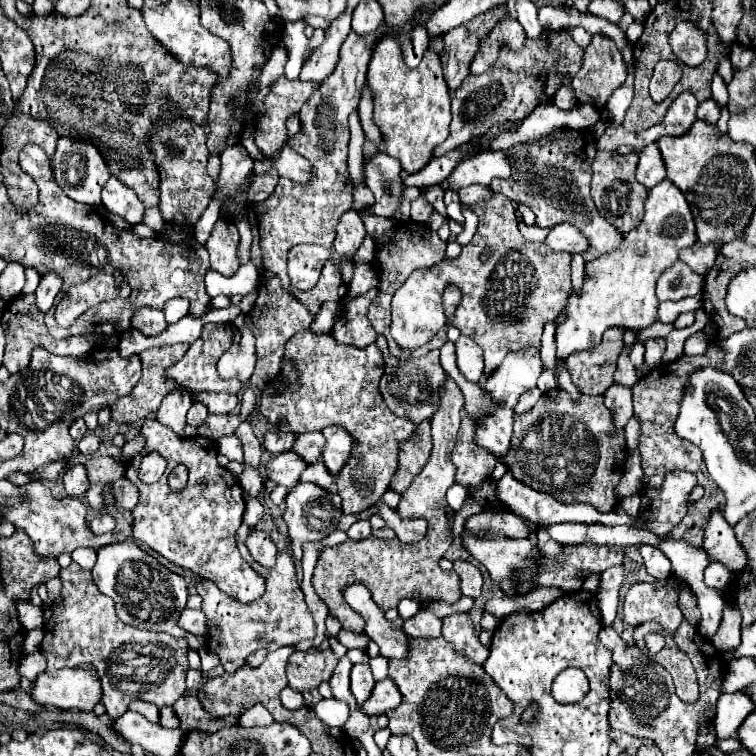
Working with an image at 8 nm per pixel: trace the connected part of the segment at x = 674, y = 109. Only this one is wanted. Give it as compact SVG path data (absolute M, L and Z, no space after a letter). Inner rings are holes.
M684 92L680 94L672 106L666 112L666 118L660 126L654 126L654 136L682 136L684 132L688 132L688 128L692 126L692 122L696 120L696 108L698 108L698 100L694 94Z

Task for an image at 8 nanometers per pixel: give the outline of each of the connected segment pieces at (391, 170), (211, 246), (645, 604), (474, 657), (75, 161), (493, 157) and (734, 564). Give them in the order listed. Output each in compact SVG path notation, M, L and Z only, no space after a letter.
M376 152L376 156L372 156L372 160L368 160L368 164L364 166L366 186L376 200L372 204L372 210L376 214L396 216L396 210L402 204L402 192L404 192L402 172L404 170L400 168L400 160L384 152Z
M220 218L206 242L206 250L210 252L210 268L224 276L232 276L240 266L236 258L238 242L240 242L240 236L238 236L236 224L232 220Z
M670 576L662 582L638 582L630 586L624 600L624 620L634 626L654 620L662 624L662 628L670 636L674 636L684 620L684 614L680 612L678 604L676 584L676 578Z
M466 612L448 614L442 618L442 622L444 622L442 636L452 644L452 648L456 648L456 652L460 652L466 660L472 660L474 664L484 664L484 660L488 658L488 648L480 644L470 614Z
M60 138L56 154L54 154L52 170L54 170L54 180L64 190L66 196L70 196L76 202L88 204L92 208L98 208L102 204L100 202L100 192L102 192L104 184L110 178L110 170L106 166L102 154L94 146L80 144L80 142L72 140L72 138Z
M504 150L484 152L472 160L464 160L456 166L442 186L446 190L458 190L470 184L490 184L496 178L508 178L512 168L512 156Z
M712 510L708 526L704 530L704 552L710 560L724 564L728 570L738 572L746 566L746 552L734 536L734 528L724 520L720 510Z

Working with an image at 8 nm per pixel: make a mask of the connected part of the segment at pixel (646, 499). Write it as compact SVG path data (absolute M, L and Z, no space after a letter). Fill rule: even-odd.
M668 472L664 478L664 484L660 488L644 488L640 492L642 506L640 506L640 516L642 520L638 522L644 530L650 530L656 536L666 536L670 530L680 524L680 520L686 516L688 510L688 496L692 488L696 486L696 476L692 472Z

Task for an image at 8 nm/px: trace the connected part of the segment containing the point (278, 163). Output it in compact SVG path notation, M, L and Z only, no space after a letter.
M288 144L282 146L280 156L276 160L270 160L270 158L256 160L254 168L256 168L256 174L264 174L264 172L270 172L270 170L276 170L278 176L292 178L296 182L306 182L310 178L310 164L302 156L298 156Z

